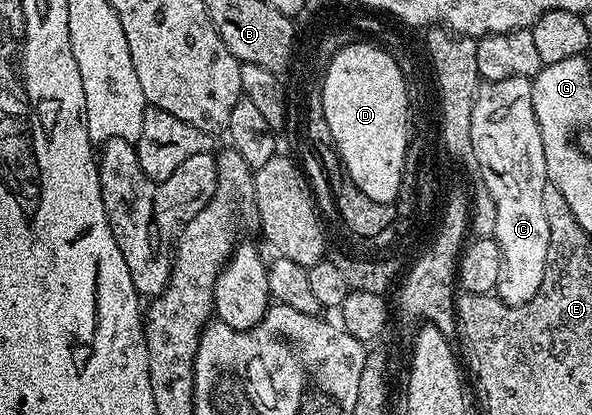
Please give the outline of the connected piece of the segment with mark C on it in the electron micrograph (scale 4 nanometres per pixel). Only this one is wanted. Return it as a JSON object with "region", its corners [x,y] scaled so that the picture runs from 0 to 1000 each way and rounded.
{"region":[[[872,183],[870,188],[850,188],[848,193],[828,193],[814,200],[806,214],[806,234],[796,255],[796,361],[802,371],[802,390],[809,390],[809,410],[823,458],[829,458],[829,477],[836,477],[836,554],[831,576],[838,578],[846,605],[846,658],[836,696],[836,711],[850,728],[863,737],[877,737],[883,728],[897,728],[917,680],[917,660],[924,641],[924,593],[931,583],[931,554],[924,554],[924,523],[917,518],[917,458],[927,431],[924,419],[924,390],[917,381],[917,333],[910,323],[910,294],[904,284],[904,265],[897,246],[900,198],[892,183]]]}

